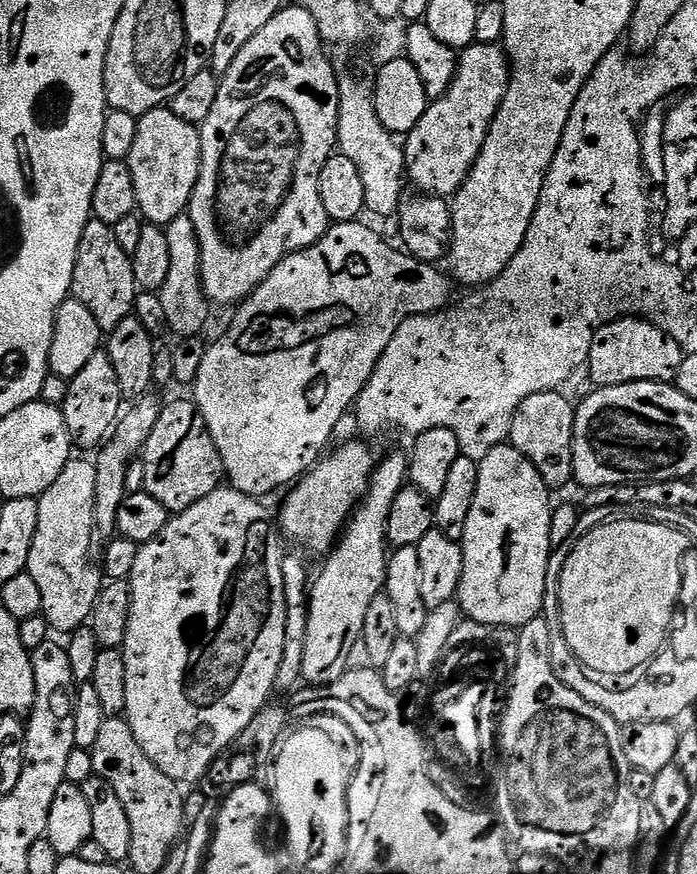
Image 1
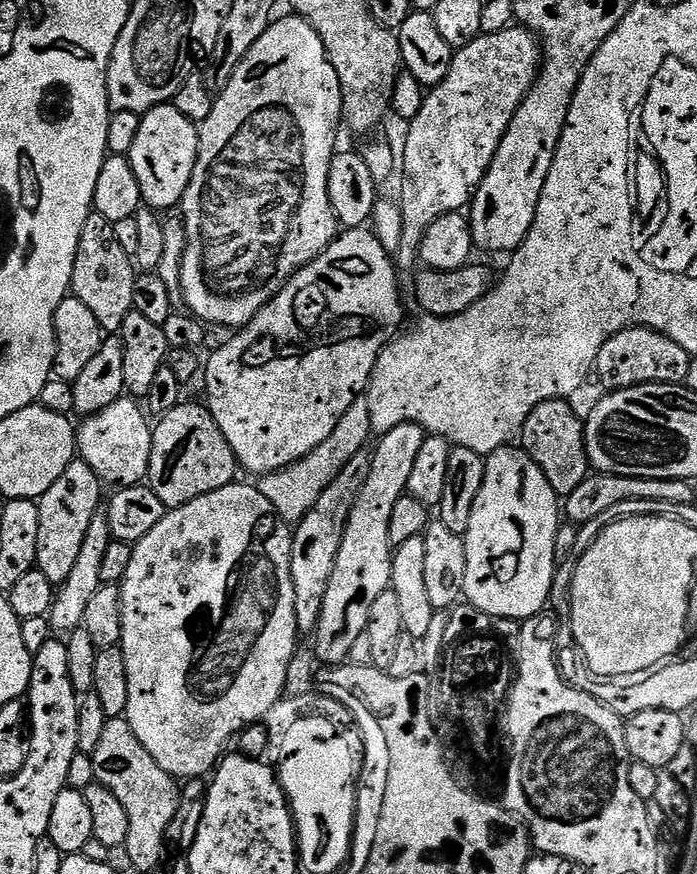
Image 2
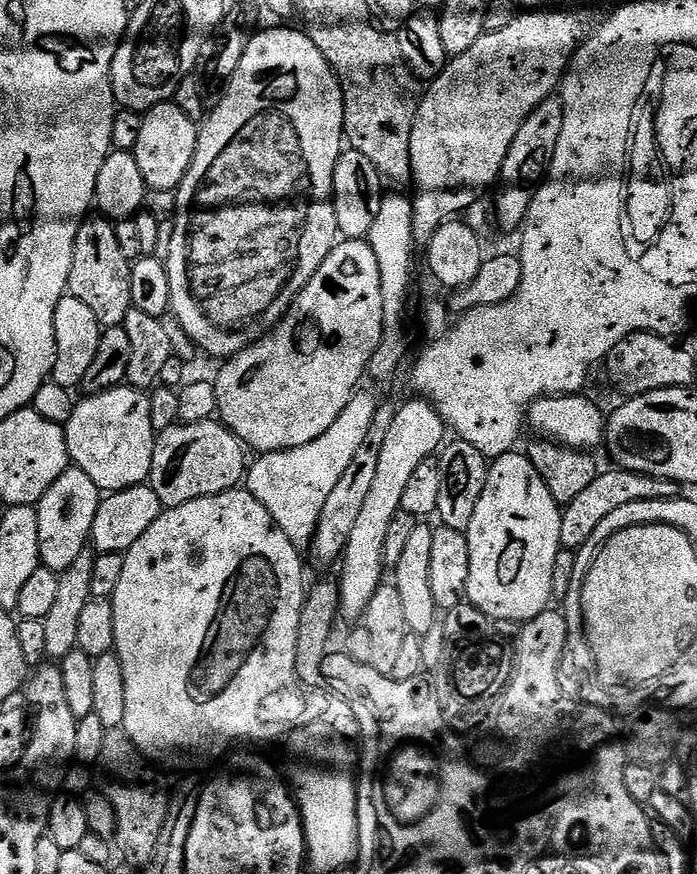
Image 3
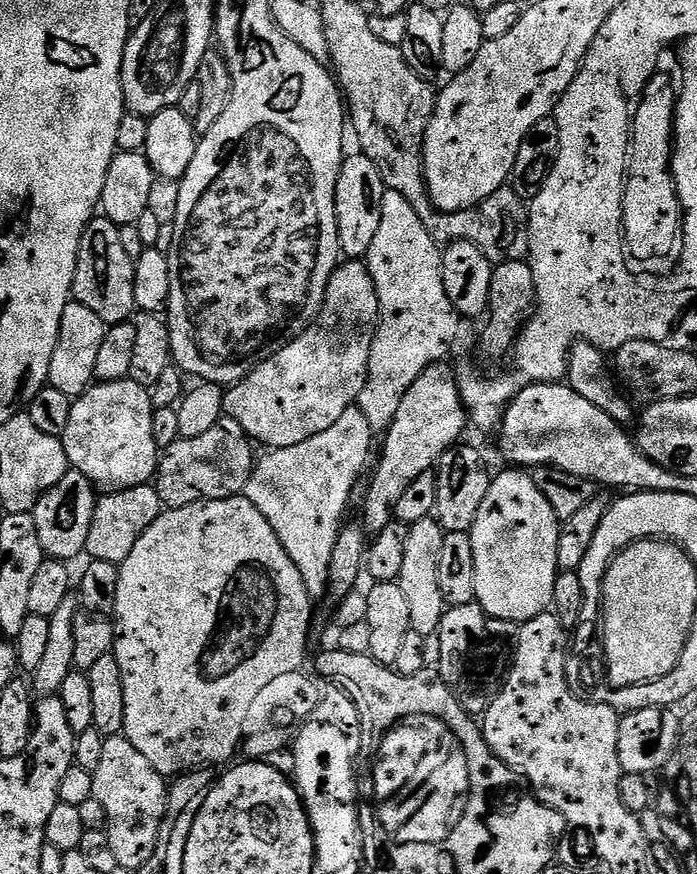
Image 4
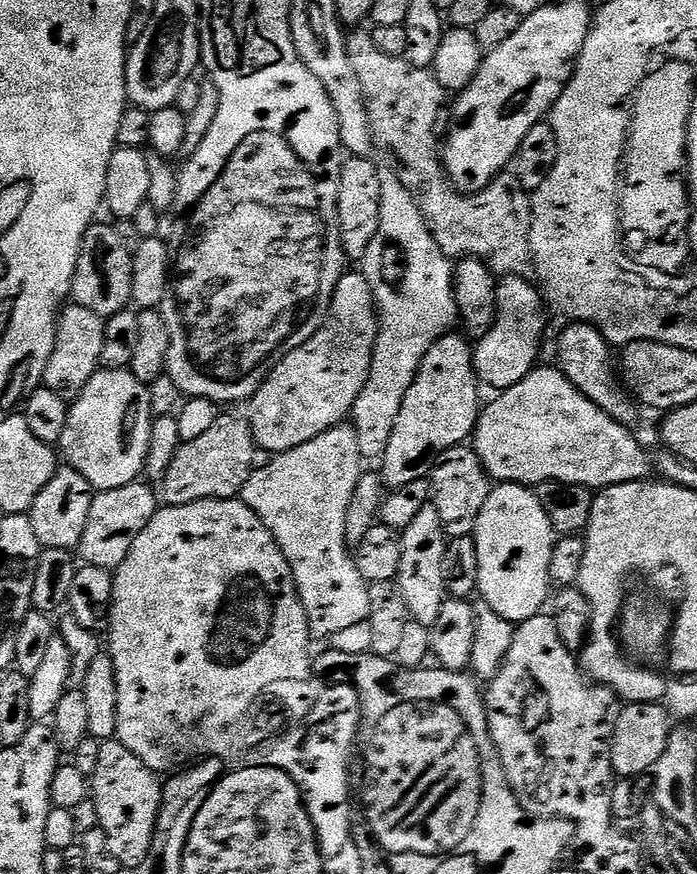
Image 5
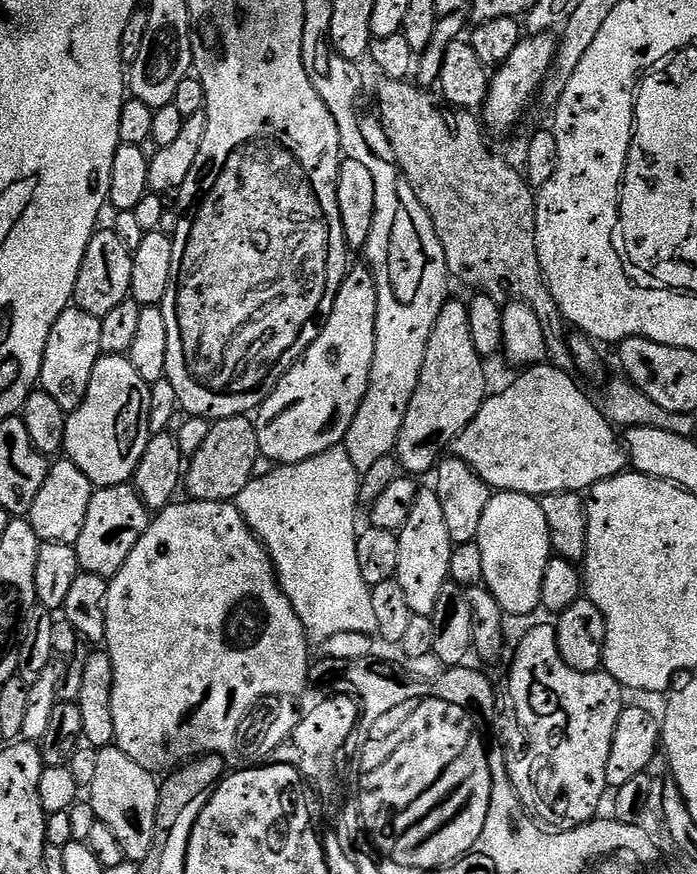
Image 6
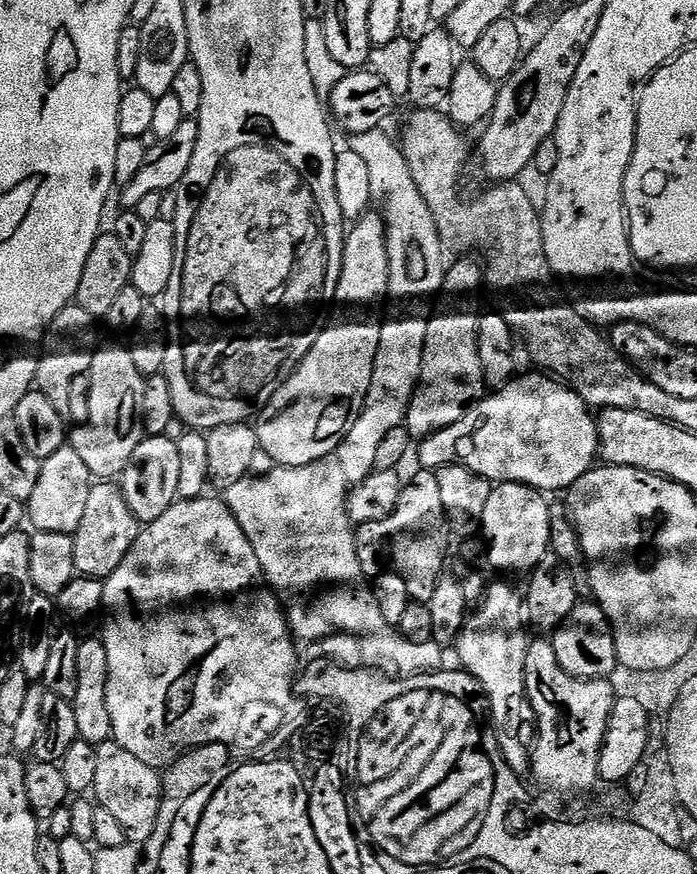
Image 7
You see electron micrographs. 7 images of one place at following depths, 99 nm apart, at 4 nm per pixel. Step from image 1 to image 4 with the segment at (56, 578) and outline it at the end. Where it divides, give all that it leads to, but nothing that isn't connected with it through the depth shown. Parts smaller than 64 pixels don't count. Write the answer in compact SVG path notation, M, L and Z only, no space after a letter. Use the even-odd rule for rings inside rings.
M70 470L36 504L35 517L38 526L38 542L42 542L45 557L72 562L79 552L86 549L86 538L90 534L90 522L94 518L97 489L83 474Z

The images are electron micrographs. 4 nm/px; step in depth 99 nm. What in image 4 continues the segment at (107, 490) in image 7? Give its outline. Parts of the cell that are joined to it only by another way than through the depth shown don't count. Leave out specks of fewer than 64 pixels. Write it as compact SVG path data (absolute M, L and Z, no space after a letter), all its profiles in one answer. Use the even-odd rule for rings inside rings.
M151 483L139 484L133 488L122 488L101 495L96 501L94 518L90 522L90 534L86 538L86 552L93 560L123 564L134 550L134 542L160 517L162 505L160 496Z

